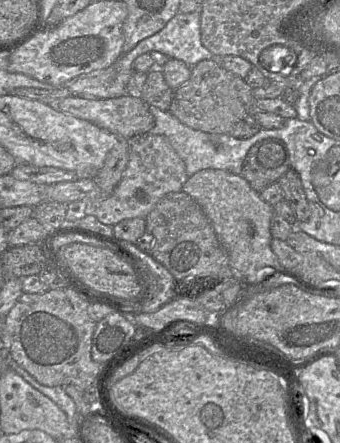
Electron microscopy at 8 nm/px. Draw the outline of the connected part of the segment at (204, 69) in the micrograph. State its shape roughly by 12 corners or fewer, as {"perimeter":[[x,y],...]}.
{"perimeter":[[210,59],[191,67],[169,112],[230,134],[253,115],[252,88]]}

